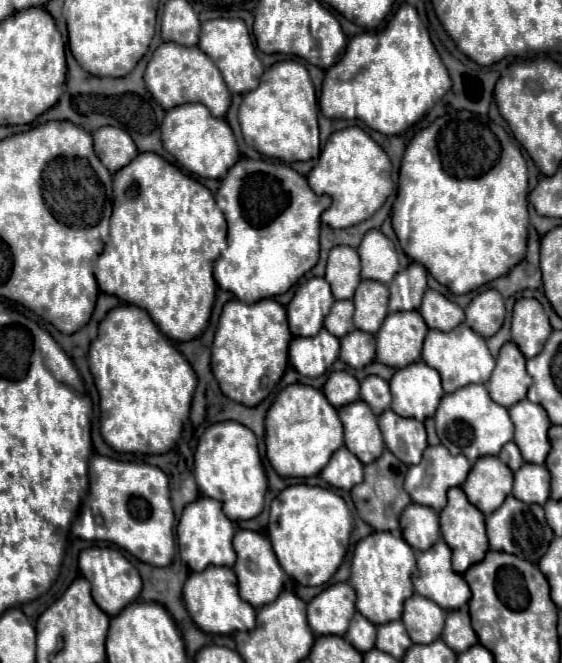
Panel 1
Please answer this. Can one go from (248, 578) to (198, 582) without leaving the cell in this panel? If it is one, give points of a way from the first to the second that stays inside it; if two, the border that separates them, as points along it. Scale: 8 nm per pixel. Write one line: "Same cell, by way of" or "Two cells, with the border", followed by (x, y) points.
Two cells, with the border (232, 568), (237, 576), (240, 596), (244, 598), (245, 601), (248, 601), (256, 610)

